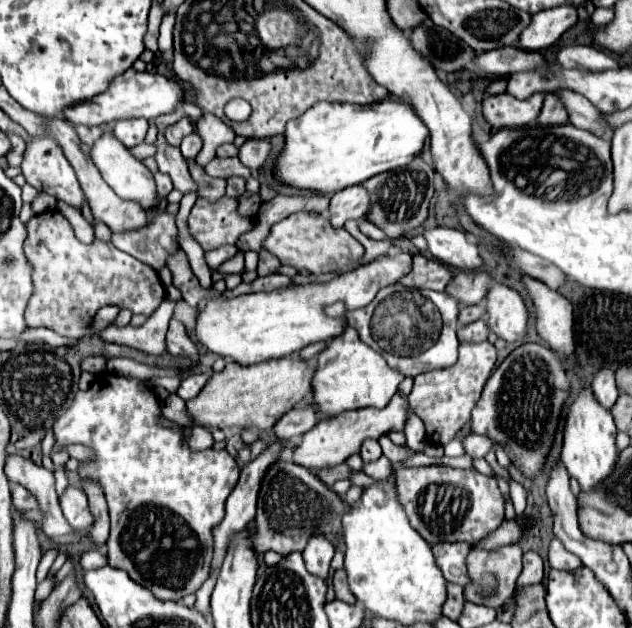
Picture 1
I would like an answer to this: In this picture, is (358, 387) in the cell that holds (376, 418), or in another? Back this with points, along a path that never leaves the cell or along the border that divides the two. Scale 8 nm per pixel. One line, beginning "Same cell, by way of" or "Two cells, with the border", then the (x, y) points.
Two cells, with the border (319, 420), (334, 417), (334, 415), (339, 415), (342, 411), (363, 409), (364, 407), (383, 409), (397, 392)

